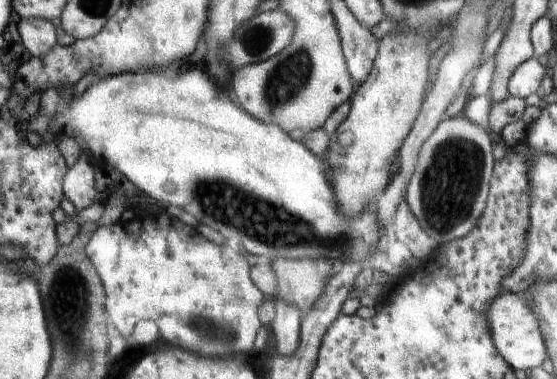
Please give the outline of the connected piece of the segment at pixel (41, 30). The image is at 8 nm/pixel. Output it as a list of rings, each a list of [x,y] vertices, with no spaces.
[[[29,18],[21,22],[19,33],[22,44],[32,56],[40,56],[57,45],[56,28],[49,20]]]

